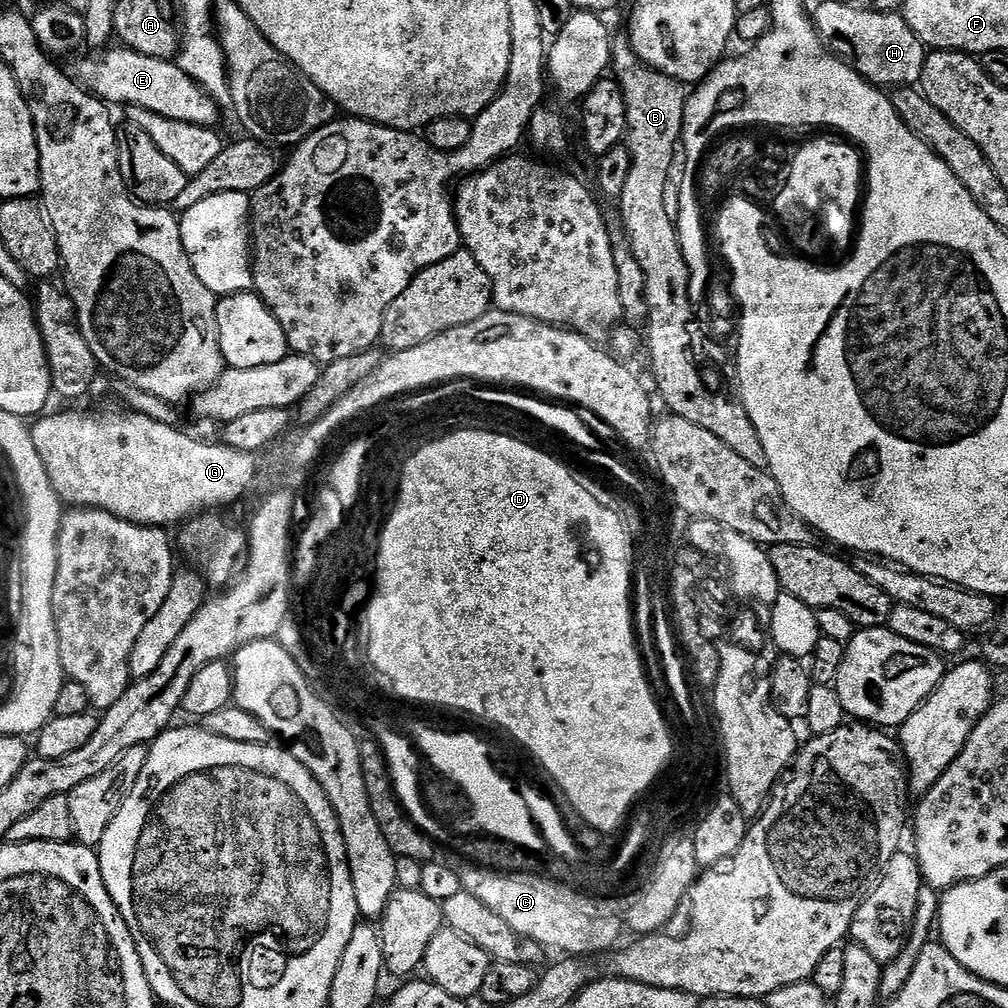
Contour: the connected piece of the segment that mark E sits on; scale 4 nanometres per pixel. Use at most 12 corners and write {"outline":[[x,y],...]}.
{"outline":[[123,46],[82,61],[105,104],[203,128],[216,101],[179,63]]}

